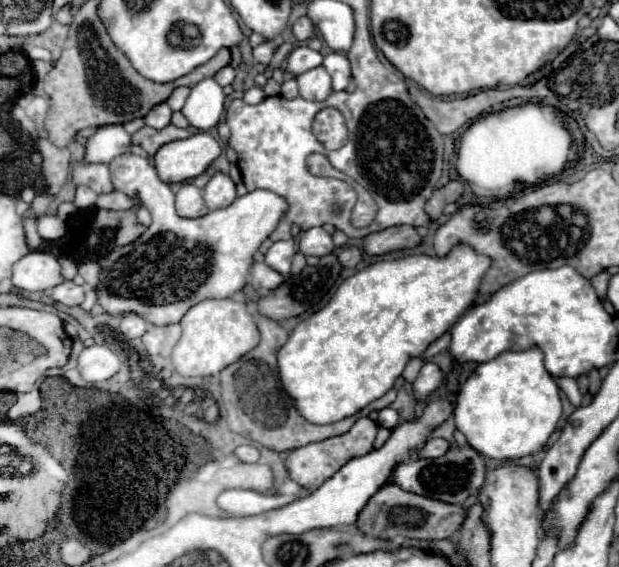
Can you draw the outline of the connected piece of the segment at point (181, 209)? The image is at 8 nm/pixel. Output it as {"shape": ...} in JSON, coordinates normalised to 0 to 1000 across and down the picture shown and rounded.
{"shape":[[[297,325],[284,342],[284,374],[294,384],[323,384],[336,377],[336,367],[326,349],[326,335],[310,325]]]}

